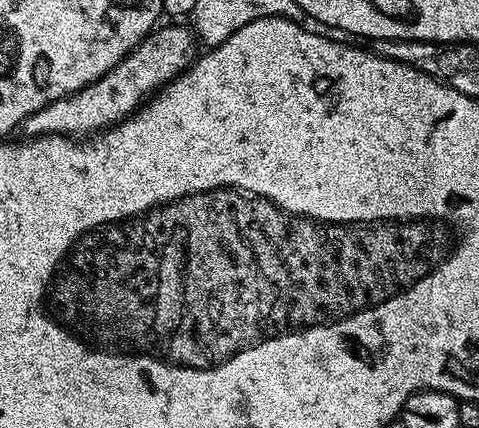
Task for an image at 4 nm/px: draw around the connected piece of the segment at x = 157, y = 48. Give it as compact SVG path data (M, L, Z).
M184 24L168 25L172 26L161 25L147 34L121 62L114 64L114 68L110 68L110 72L106 72L98 81L91 82L86 88L62 100L54 100L46 104L46 108L30 115L22 124L25 135L91 136L136 113L157 90L174 81L198 57L198 39L191 29Z

